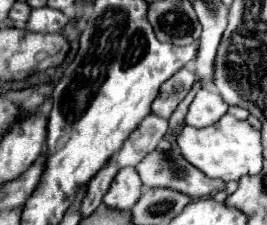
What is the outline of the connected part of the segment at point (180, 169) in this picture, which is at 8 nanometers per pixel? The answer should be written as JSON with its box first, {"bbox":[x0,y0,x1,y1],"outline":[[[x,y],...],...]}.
{"bbox":[136,150,224,200],"outline":[[[152,150],[138,164],[136,172],[142,178],[144,186],[150,188],[170,188],[190,196],[192,200],[224,190],[222,180],[210,180],[198,168],[192,168],[180,152]]]}

